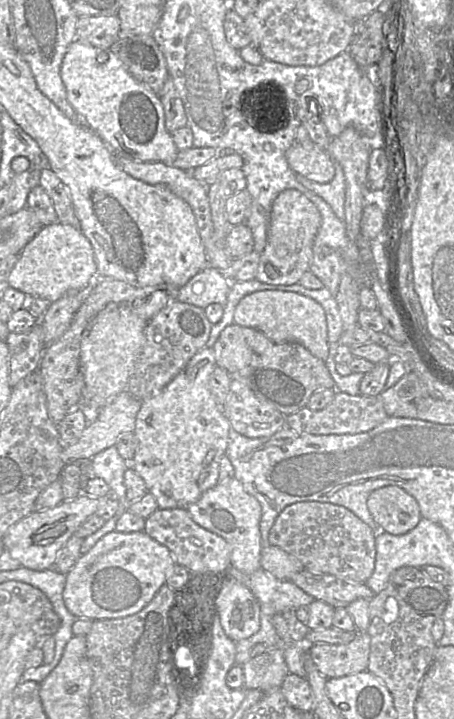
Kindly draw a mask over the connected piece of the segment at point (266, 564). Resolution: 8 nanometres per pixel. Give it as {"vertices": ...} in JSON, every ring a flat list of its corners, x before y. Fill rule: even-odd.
{"vertices":[[274,545,261,550,261,568,280,580,290,580,296,573,304,570,304,565,295,556]]}

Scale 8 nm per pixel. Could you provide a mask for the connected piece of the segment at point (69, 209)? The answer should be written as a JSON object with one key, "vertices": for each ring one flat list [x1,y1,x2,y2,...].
{"vertices":[[50,167,41,171,40,185,51,198,58,221,81,230,80,221,75,214,70,192]]}

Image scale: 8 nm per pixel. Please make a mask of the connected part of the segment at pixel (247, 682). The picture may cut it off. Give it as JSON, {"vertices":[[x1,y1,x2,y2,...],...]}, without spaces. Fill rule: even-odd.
{"vertices":[[268,648,242,665,245,690,264,692,279,689,289,674,281,648]]}

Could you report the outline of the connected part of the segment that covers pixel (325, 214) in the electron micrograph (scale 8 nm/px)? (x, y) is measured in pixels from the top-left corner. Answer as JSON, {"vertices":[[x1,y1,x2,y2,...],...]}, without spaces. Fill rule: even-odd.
{"vertices":[[304,187,301,191,311,202,315,204,321,214,321,225,313,244,313,258,309,271,318,277,323,285,335,296,338,292,341,275,349,273,361,284,360,306,368,310,378,309,377,299,370,287,373,271,373,257,370,241,365,239,361,233,357,242,352,241,346,233,346,225,333,212,331,206,321,197]]}

